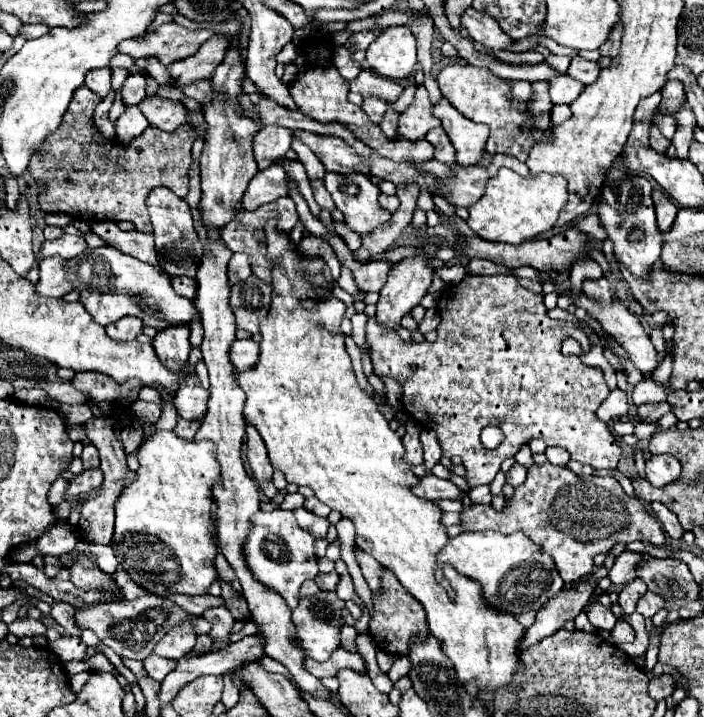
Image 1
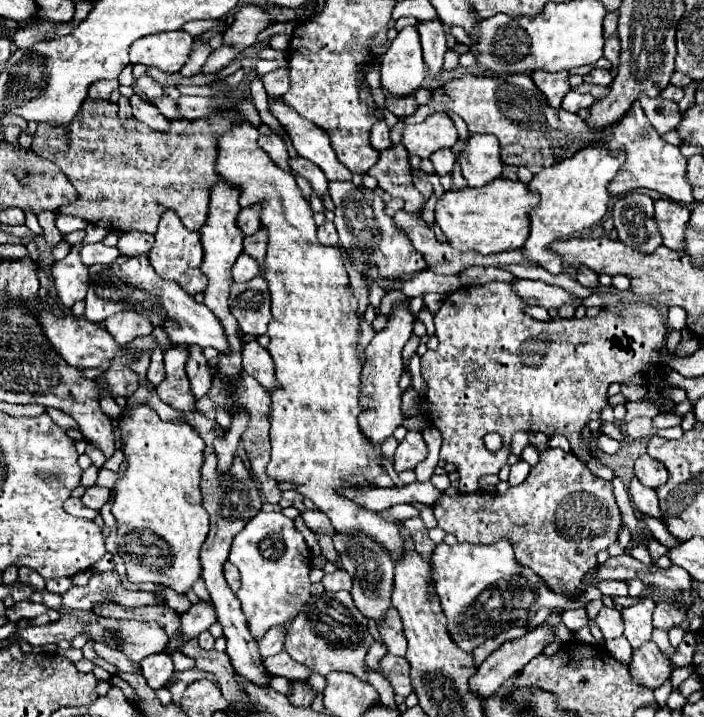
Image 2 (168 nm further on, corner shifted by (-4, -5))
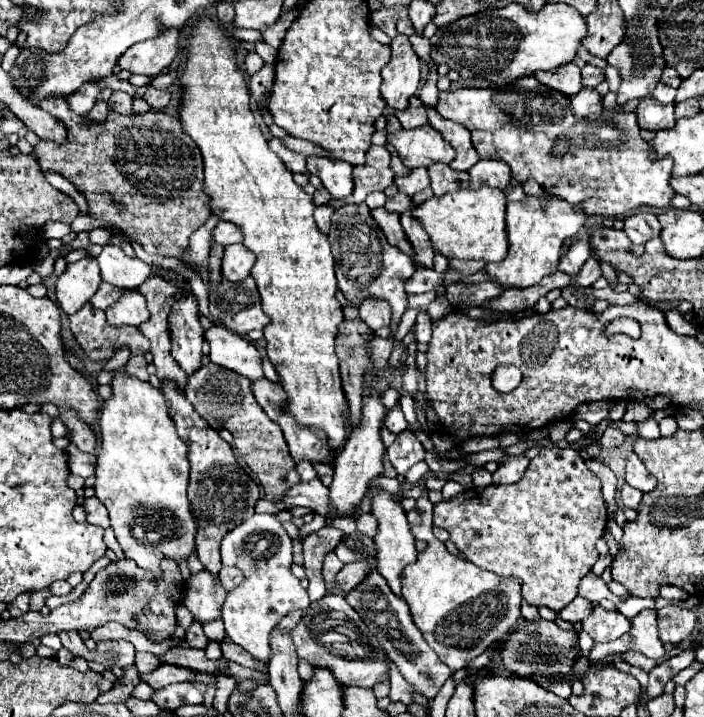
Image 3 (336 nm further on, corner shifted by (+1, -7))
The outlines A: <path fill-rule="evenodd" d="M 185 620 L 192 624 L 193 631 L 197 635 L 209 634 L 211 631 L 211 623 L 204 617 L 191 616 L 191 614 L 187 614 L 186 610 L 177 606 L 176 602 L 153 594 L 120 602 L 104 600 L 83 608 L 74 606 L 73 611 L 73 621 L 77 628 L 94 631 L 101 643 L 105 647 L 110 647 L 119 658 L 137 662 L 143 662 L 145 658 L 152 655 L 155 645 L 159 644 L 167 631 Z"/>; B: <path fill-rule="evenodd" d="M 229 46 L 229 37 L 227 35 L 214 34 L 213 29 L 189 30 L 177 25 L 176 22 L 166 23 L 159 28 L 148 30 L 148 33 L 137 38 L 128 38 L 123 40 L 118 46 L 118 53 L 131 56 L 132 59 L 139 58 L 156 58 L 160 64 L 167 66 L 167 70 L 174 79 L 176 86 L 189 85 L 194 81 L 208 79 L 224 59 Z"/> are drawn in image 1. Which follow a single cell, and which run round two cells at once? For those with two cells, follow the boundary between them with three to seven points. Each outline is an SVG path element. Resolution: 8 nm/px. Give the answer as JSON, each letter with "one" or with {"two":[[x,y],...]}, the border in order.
{"A":"one","B":{"two":[[213,35],[207,38],[191,54],[175,60],[167,66]]}}

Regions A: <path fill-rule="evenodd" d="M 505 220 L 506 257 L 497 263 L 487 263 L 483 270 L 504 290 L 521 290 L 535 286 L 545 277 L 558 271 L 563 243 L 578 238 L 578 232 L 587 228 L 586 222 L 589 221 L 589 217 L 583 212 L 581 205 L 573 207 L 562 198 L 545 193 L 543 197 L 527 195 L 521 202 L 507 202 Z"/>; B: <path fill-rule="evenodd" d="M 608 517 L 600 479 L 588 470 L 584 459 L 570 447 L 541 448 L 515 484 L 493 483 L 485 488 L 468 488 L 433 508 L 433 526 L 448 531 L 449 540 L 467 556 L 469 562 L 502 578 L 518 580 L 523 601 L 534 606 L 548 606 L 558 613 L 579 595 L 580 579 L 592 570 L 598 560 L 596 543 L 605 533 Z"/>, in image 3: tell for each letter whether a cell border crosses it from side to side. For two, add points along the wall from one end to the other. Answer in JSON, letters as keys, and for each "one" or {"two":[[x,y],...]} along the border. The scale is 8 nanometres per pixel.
{"A":"one","B":"one"}

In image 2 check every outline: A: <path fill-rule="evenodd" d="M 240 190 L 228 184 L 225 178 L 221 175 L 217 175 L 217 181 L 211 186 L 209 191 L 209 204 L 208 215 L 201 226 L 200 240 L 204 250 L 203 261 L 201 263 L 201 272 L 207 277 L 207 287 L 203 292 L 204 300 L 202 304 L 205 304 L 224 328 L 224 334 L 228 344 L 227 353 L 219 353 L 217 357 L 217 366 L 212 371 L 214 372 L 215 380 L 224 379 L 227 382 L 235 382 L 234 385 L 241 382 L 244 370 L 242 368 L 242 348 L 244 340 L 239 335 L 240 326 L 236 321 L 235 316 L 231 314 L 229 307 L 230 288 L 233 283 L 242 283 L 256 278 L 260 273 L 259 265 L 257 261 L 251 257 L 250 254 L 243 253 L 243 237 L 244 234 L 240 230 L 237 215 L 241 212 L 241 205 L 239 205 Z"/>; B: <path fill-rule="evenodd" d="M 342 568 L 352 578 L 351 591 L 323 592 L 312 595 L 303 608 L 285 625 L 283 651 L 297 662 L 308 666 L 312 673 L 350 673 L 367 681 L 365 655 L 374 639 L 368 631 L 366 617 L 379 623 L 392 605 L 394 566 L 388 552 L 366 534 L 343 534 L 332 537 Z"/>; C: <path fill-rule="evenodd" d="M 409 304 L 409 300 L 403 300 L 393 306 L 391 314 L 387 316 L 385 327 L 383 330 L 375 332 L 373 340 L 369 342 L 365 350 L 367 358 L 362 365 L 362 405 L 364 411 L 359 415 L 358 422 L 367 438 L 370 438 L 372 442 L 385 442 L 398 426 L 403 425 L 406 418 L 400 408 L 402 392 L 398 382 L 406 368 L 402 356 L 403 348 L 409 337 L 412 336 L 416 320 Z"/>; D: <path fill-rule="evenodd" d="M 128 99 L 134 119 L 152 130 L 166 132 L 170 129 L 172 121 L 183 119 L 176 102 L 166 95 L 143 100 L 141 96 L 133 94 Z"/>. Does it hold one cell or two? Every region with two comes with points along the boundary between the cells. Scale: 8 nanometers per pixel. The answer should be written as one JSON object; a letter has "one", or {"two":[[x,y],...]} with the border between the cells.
{"A":{"two":[[242,252],[236,258],[231,268],[231,277],[234,282]]},"B":{"two":[[350,591],[349,593],[356,608],[366,616]]},"C":"one","D":{"two":[[146,100],[152,103],[171,121]]}}

